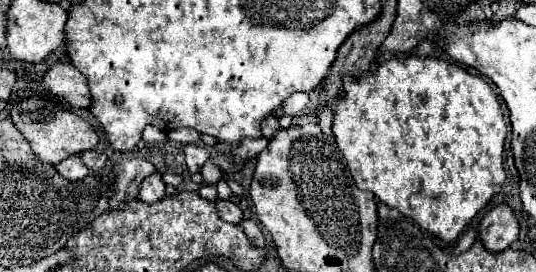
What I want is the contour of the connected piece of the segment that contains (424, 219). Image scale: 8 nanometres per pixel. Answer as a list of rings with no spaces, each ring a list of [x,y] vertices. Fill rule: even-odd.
[[[393,57],[392,59],[379,62],[375,71],[367,71],[367,75],[359,75],[359,79],[343,79],[343,95],[333,103],[333,135],[335,141],[349,165],[349,171],[357,183],[359,189],[371,191],[379,201],[383,201],[389,207],[397,207],[403,215],[411,217],[415,223],[419,223],[429,233],[437,235],[443,241],[453,241],[459,237],[459,233],[467,227],[467,223],[485,207],[485,203],[499,193],[501,183],[505,181],[505,169],[503,169],[503,143],[507,135],[505,119],[501,103],[491,89],[491,85],[483,77],[473,77],[467,69],[447,63],[446,60],[429,57]]]

